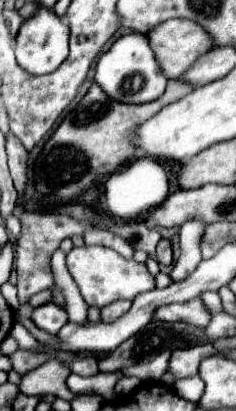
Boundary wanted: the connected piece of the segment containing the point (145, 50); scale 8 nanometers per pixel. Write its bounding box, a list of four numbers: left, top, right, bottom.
[95,32,167,104]

